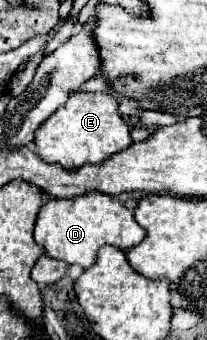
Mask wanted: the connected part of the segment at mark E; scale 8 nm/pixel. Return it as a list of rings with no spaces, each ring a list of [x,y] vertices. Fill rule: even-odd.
[[[85,93],[69,97],[65,107],[59,107],[35,135],[37,153],[49,163],[59,163],[65,169],[77,169],[87,163],[103,163],[111,155],[133,145],[131,129],[119,113],[119,103],[109,93]]]

